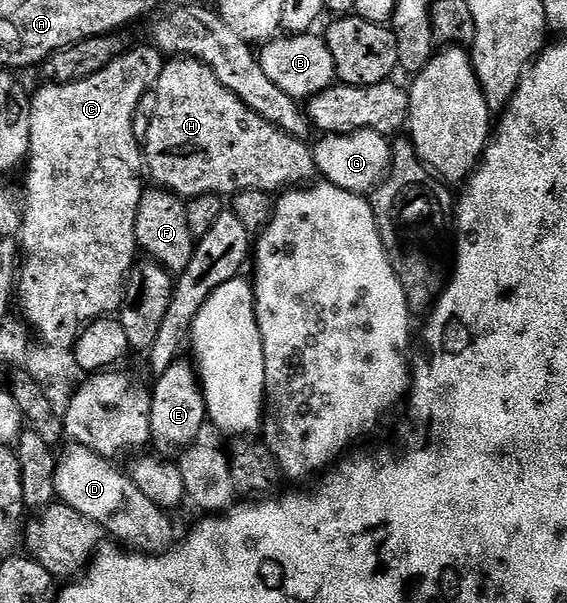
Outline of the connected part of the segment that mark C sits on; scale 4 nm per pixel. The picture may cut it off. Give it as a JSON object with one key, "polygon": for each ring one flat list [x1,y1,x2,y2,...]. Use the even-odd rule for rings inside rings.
{"polygon":[[146,44,140,50,131,50,128,54,123,54,120,58,112,57,108,61,107,65,103,66,98,70,93,76,89,76,85,80,77,80,76,82,70,82,64,86,56,86,54,84,43,84,43,87,35,94,35,99,32,100,31,105,29,105,29,111,31,113,31,119,29,120,30,131,31,131,31,148,30,155,25,162,25,169,27,168,27,198,25,194,25,205,22,207,23,211,23,229,21,231,21,250,25,257,21,262,21,269,17,275,17,302,23,305,23,312,21,312,22,317,28,327,37,335,38,341,42,344,54,344,58,347,66,347,68,344,75,345,78,340,79,335,82,333,84,327,90,325,91,322,95,322,100,318,105,318,114,315,118,311,119,307,123,305,123,291,127,285,127,275,130,274,132,266,136,265,137,257,137,247,135,244,135,221,137,220,137,208,141,204,141,196,145,192,145,186,143,186,143,178,145,182,145,150,141,145,141,138,135,135,135,113,139,110,139,101,143,97,148,97,149,91,154,87,155,81,161,76,165,65,164,55,160,54,158,50,155,49,154,45]]}

